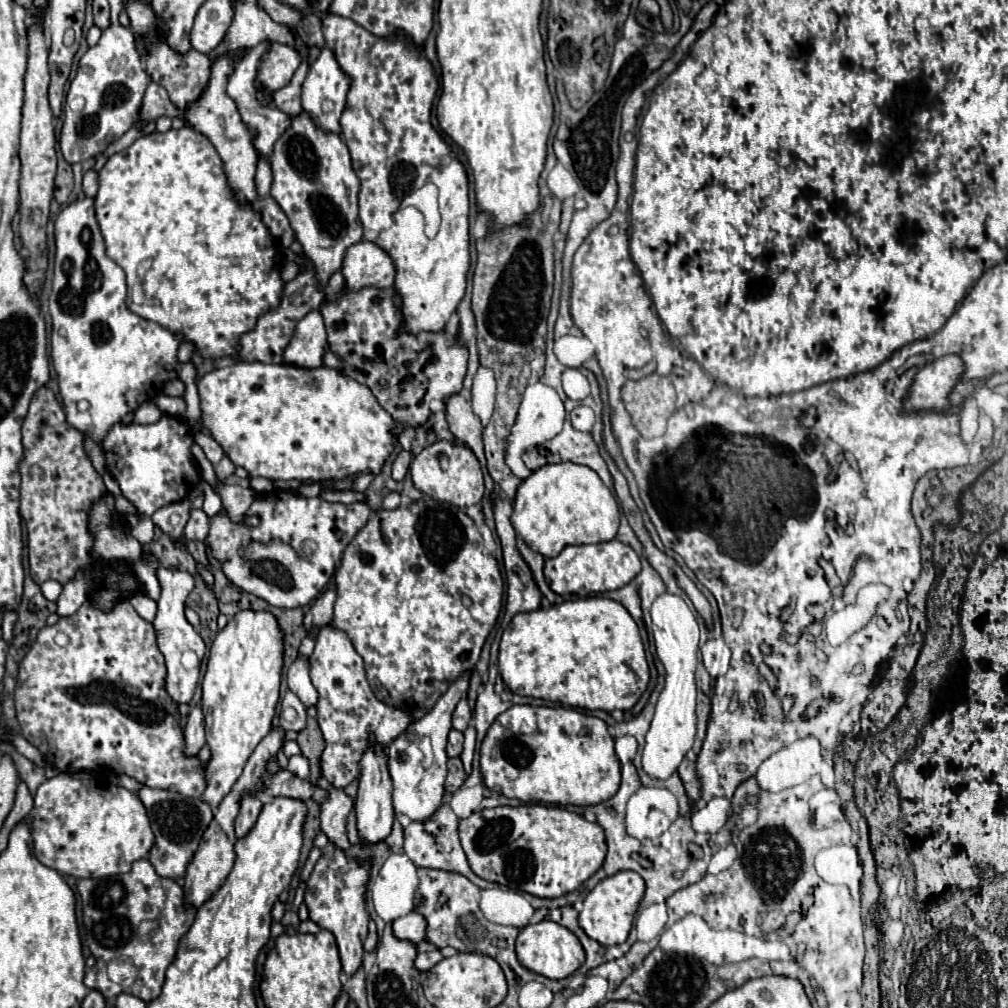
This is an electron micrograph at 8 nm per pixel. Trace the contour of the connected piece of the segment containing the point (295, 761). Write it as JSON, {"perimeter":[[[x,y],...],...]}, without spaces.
{"perimeter":[[[294,755],[288,761],[288,769],[300,779],[310,779],[310,761],[304,755]]]}

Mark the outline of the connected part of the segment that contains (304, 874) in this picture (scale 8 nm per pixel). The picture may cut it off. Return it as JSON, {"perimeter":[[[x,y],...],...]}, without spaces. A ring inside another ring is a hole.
{"perimeter":[[[316,847],[310,851],[310,855],[308,855],[308,859],[306,859],[306,863],[304,863],[302,871],[300,871],[300,881],[306,881],[306,879],[308,879],[308,875],[312,873],[312,869],[314,869],[314,865],[316,865],[316,861],[320,859],[320,855],[322,855],[322,851],[316,849]]]}

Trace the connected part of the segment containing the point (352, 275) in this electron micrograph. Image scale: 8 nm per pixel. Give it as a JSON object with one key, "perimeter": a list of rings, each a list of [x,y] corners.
{"perimeter":[[[360,241],[346,251],[342,261],[346,287],[358,291],[362,287],[392,287],[394,285],[394,261],[382,247],[370,241]]]}

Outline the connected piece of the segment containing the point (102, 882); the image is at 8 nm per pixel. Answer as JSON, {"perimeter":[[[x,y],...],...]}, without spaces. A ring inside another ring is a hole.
{"perimeter":[[[140,859],[126,875],[108,877],[108,883],[106,879],[80,879],[78,891],[82,897],[84,925],[88,929],[86,943],[96,957],[96,965],[86,973],[84,985],[88,989],[100,991],[106,999],[112,999],[120,993],[132,993],[144,1003],[156,999],[162,991],[166,969],[174,961],[178,943],[190,929],[190,923],[194,923],[196,915],[194,909],[184,905],[182,887],[172,879],[162,879],[148,859]],[[118,957],[132,959],[134,967],[140,971],[132,987],[114,985],[108,979],[106,967]]]}

